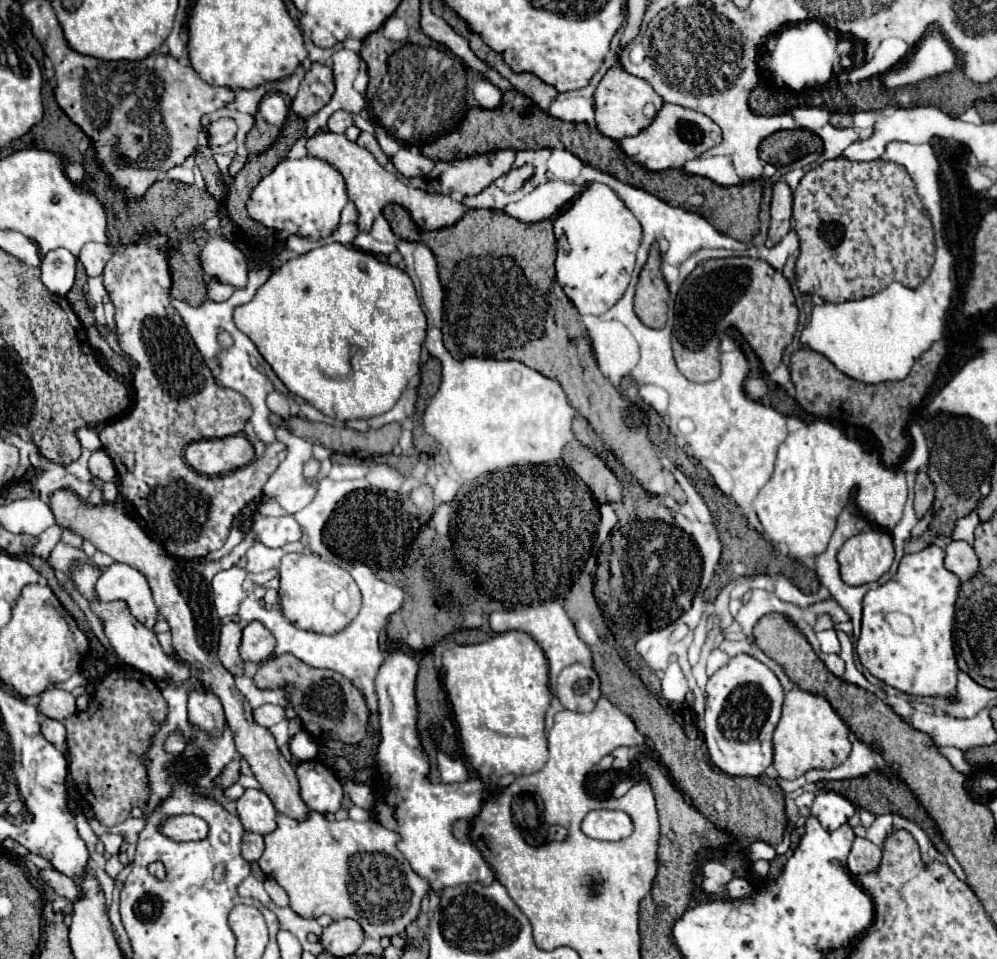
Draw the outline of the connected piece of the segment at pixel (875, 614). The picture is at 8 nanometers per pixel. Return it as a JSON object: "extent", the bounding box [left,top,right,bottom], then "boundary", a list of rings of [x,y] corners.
{"extent":[856,540,978,698],"boundary":[[[960,540],[950,542],[946,546],[946,568],[944,550],[928,546],[922,552],[906,554],[894,580],[864,596],[862,634],[856,644],[858,658],[872,676],[904,694],[954,698],[958,666],[952,646],[952,626],[960,580],[968,582],[978,574],[974,548]]]}

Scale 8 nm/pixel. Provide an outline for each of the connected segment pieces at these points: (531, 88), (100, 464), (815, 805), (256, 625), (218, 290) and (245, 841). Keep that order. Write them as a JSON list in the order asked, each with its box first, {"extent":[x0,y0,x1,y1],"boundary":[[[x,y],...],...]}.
[{"extent":[492,58,558,112],"boundary":[[[498,58],[496,64],[492,64],[492,68],[494,68],[500,76],[508,78],[508,80],[512,82],[512,86],[514,86],[518,92],[522,92],[524,96],[528,96],[528,98],[530,98],[536,106],[540,106],[544,112],[550,108],[550,102],[558,96],[556,88],[544,84],[538,76],[526,74],[526,72],[524,72],[524,74],[512,72],[512,70],[508,68],[508,64],[506,64],[502,58]]]},{"extent":[88,448,114,470],"boundary":[[[98,448],[98,450],[94,450],[92,456],[90,456],[88,470],[114,470],[114,464],[112,464],[112,460],[108,458],[108,454],[106,454],[102,448]]]},{"extent":[810,792,856,830],"boundary":[[[834,792],[818,794],[810,806],[810,814],[818,818],[826,830],[836,830],[838,826],[846,824],[848,818],[854,816],[854,812],[856,808],[852,806],[852,802]]]},{"extent":[240,622,276,662],"boundary":[[[250,622],[242,632],[242,646],[240,656],[244,662],[264,662],[272,656],[276,646],[276,638],[270,630],[266,630],[260,622]]]},{"extent":[206,278,234,302],"boundary":[[[208,278],[206,282],[208,282],[208,298],[210,298],[212,302],[226,302],[226,298],[230,298],[230,294],[234,292],[232,286],[220,284],[220,282],[214,280],[214,278]]]},{"extent":[242,832,264,862],"boundary":[[[246,832],[244,838],[242,838],[242,856],[244,856],[244,860],[254,862],[262,856],[262,852],[264,852],[264,838],[260,834]]]}]

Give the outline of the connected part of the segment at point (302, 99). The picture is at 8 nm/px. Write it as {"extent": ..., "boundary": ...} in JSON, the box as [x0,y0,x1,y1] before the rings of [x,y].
{"extent":[292,64,334,118],"boundary":[[[312,64],[312,68],[306,72],[298,96],[292,100],[292,112],[296,118],[310,118],[314,116],[322,106],[330,102],[334,94],[334,76],[332,70],[322,64]]]}

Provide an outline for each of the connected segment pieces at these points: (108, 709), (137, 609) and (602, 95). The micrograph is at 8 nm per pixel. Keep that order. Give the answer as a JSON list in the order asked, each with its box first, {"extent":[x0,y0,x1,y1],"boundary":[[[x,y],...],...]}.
[{"extent":[66,666,166,826],"boundary":[[[130,666],[112,670],[96,688],[94,698],[88,706],[88,718],[66,718],[66,742],[68,742],[68,754],[70,754],[70,764],[68,772],[78,786],[80,794],[90,802],[92,812],[96,820],[102,826],[114,826],[124,822],[130,816],[130,810],[134,806],[146,808],[148,798],[150,798],[150,788],[148,788],[148,776],[144,772],[144,766],[140,764],[142,752],[150,746],[152,736],[160,728],[160,724],[166,718],[166,700],[162,698],[158,686],[154,680]]]},{"extent":[96,562,158,630],"boundary":[[[118,562],[104,568],[104,574],[96,582],[96,592],[104,602],[124,600],[138,622],[142,622],[148,630],[154,628],[158,608],[146,578],[138,570]]]},{"extent":[594,64,662,140],"boundary":[[[614,64],[604,74],[604,78],[600,80],[594,92],[596,128],[612,140],[622,140],[626,136],[634,136],[642,132],[654,120],[660,108],[662,108],[662,98],[656,94],[656,90],[646,80],[624,72],[620,64]]]}]

